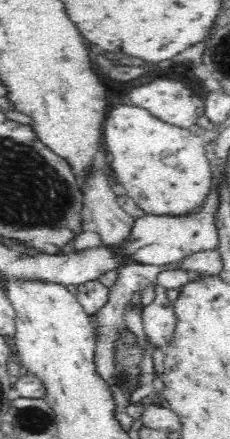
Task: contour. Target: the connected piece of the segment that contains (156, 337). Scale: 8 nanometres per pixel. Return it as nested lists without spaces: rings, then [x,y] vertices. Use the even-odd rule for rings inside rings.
[[[158,287],[155,295],[154,301],[142,308],[141,316],[149,342],[154,347],[162,347],[175,334],[178,317],[174,310],[174,301],[168,299],[165,287]]]

